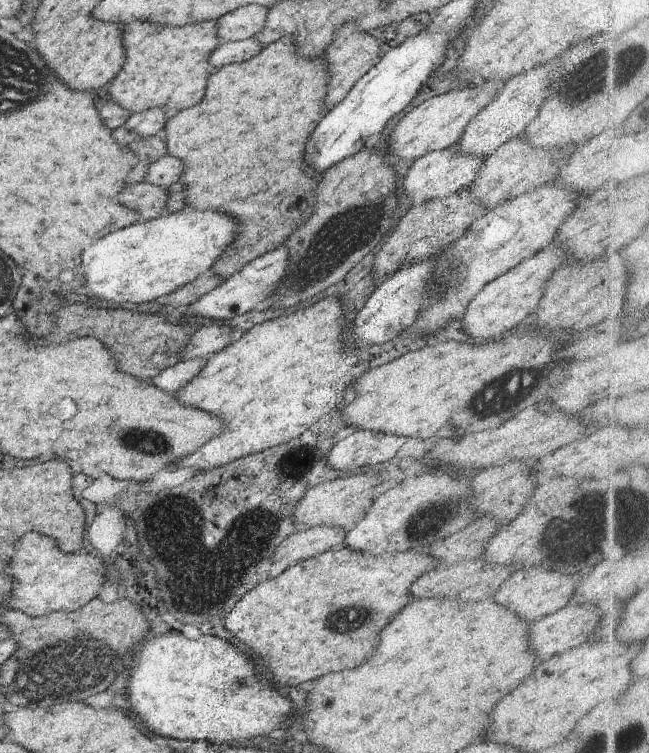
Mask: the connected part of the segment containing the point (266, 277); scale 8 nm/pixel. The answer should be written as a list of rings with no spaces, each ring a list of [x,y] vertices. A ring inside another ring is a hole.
[[[282,245],[273,251],[251,260],[232,276],[229,276],[218,288],[208,292],[206,296],[201,296],[196,304],[189,306],[186,314],[189,316],[200,316],[200,318],[210,318],[210,320],[232,320],[237,314],[241,315],[248,312],[259,302],[266,300],[282,282],[282,278],[288,272],[288,262],[290,262],[290,252],[288,246]]]

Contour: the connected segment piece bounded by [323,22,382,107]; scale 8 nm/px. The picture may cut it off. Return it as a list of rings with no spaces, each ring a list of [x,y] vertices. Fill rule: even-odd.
[[[348,22],[336,32],[323,55],[328,62],[328,74],[330,74],[330,84],[326,93],[328,106],[335,107],[341,100],[344,100],[352,87],[373,67],[372,62],[378,59],[379,51],[382,49],[381,44],[378,38],[360,30],[356,22]]]

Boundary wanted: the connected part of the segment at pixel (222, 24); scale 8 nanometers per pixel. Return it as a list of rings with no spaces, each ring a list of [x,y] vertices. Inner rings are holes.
[[[250,4],[217,19],[218,36],[223,42],[251,39],[262,32],[270,8]]]

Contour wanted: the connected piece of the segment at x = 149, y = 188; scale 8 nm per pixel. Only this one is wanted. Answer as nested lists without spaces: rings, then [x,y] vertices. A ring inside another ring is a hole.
[[[148,182],[130,184],[118,194],[118,202],[126,208],[132,208],[144,215],[145,218],[156,218],[169,215],[167,210],[168,188],[154,186]]]

